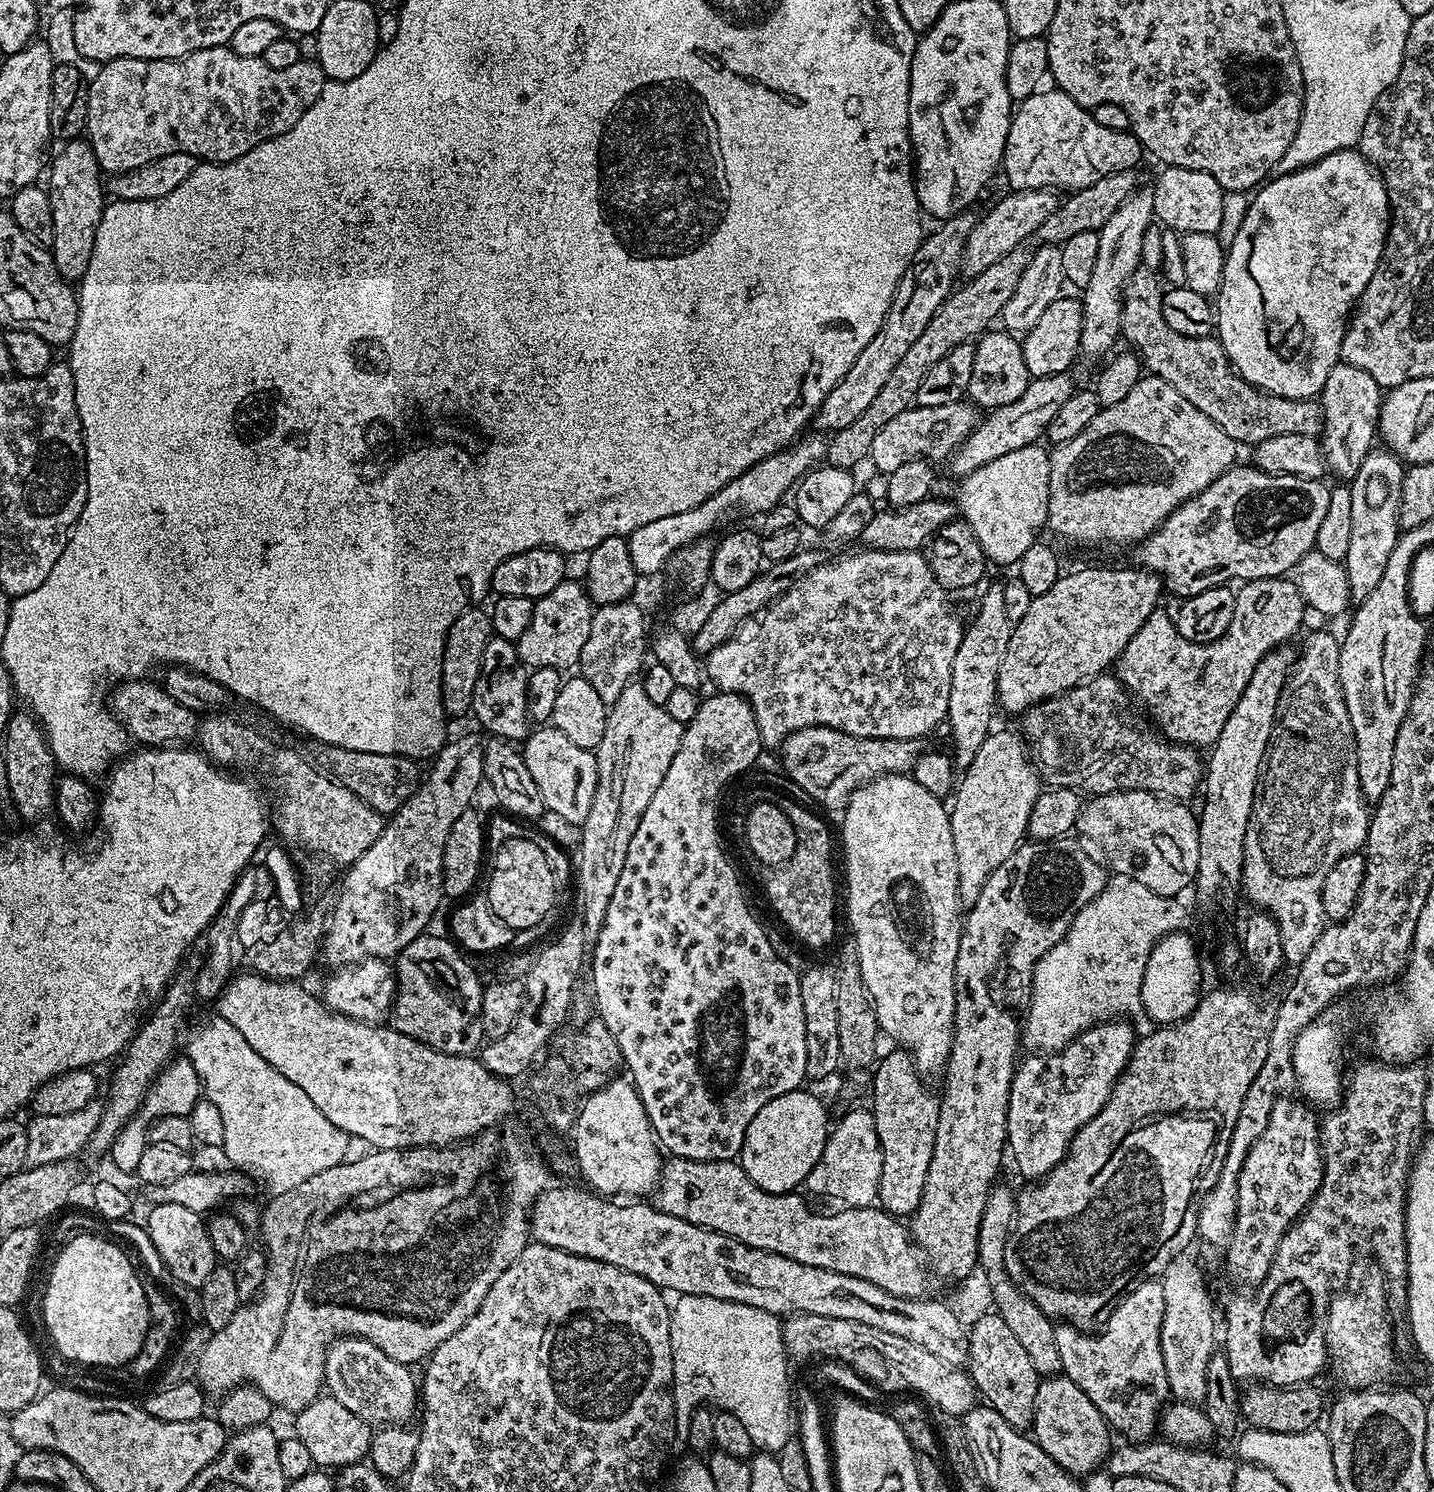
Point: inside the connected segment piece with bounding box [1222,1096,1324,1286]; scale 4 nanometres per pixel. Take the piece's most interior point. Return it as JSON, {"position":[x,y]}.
{"position":[1285,1168]}

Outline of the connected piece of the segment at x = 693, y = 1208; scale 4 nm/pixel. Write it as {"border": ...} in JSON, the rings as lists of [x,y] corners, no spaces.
{"border":[[[672,1156],[663,1161],[663,1168],[660,1172],[660,1180],[654,1191],[654,1204],[660,1211],[666,1214],[674,1214],[674,1218],[682,1218],[686,1222],[690,1222],[694,1226],[702,1226],[708,1228],[712,1232],[720,1232],[723,1236],[729,1236],[735,1240],[741,1240],[746,1246],[757,1248],[758,1250],[766,1250],[774,1254],[782,1254],[786,1258],[794,1258],[794,1262],[802,1262],[802,1266],[814,1266],[822,1270],[834,1270],[838,1274],[846,1274],[854,1278],[862,1278],[866,1282],[872,1282],[874,1286],[878,1286],[882,1290],[886,1290],[895,1296],[902,1298],[910,1298],[911,1300],[919,1300],[925,1295],[924,1292],[928,1288],[928,1276],[924,1273],[926,1269],[925,1261],[922,1259],[922,1253],[916,1247],[909,1229],[904,1228],[897,1217],[890,1215],[879,1206],[871,1206],[867,1208],[849,1208],[841,1207],[838,1211],[841,1212],[815,1212],[814,1209],[808,1208],[806,1201],[800,1197],[799,1191],[783,1192],[782,1194],[770,1194],[766,1190],[762,1190],[755,1184],[746,1174],[746,1170],[736,1160],[691,1160],[690,1158],[682,1158],[681,1156]]]}

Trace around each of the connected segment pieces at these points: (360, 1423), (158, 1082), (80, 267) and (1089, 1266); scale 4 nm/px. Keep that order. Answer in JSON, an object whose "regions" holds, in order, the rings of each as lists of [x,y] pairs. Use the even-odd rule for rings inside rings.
{"regions":[[[[317,1396],[314,1402],[310,1402],[310,1406],[295,1413],[294,1420],[294,1434],[310,1450],[313,1465],[324,1470],[339,1470],[347,1464],[361,1463],[367,1457],[373,1429],[368,1421],[358,1418],[358,1414],[350,1414],[350,1410],[346,1410],[346,1406],[342,1406],[342,1402],[333,1396]]],[[[176,1058],[167,1063],[149,1086],[148,1092],[143,1096],[143,1103],[140,1105],[139,1111],[125,1125],[124,1129],[118,1134],[118,1138],[114,1138],[110,1149],[113,1166],[120,1172],[135,1173],[138,1158],[142,1158],[142,1150],[149,1144],[149,1124],[163,1116],[191,1117],[199,1100],[202,1100],[200,1079],[190,1061],[186,1058],[180,1058],[180,1060]]],[[[87,139],[67,141],[61,148],[64,149],[53,160],[51,157],[50,171],[47,173],[48,208],[52,211],[50,251],[54,266],[58,266],[58,274],[62,274],[69,282],[79,282],[86,274],[86,266],[90,266],[90,254],[94,254],[94,238],[104,213],[106,188],[102,180],[100,184],[100,164]]],[[[1216,988],[1213,992],[1205,991],[1200,997],[1200,1001],[1196,1003],[1196,1008],[1184,1020],[1177,1020],[1175,1024],[1166,1024],[1156,1026],[1152,1033],[1148,1036],[1141,1036],[1137,1039],[1136,1046],[1132,1050],[1132,1056],[1128,1060],[1128,1064],[1116,1080],[1116,1084],[1112,1087],[1112,1095],[1109,1096],[1106,1106],[1102,1106],[1102,1110],[1098,1110],[1098,1114],[1094,1114],[1094,1118],[1090,1118],[1090,1122],[1086,1122],[1086,1126],[1082,1126],[1082,1130],[1078,1130],[1078,1134],[1074,1134],[1072,1145],[1068,1147],[1068,1154],[1064,1161],[1058,1165],[1055,1170],[1043,1177],[1033,1188],[1022,1191],[1016,1198],[1016,1223],[1014,1225],[1014,1248],[1020,1251],[1020,1264],[1028,1271],[1028,1277],[1022,1280],[1023,1291],[1027,1292],[1029,1298],[1034,1302],[1034,1306],[1038,1306],[1038,1310],[1042,1310],[1042,1314],[1046,1314],[1053,1322],[1063,1322],[1072,1324],[1080,1332],[1095,1334],[1104,1327],[1104,1323],[1110,1318],[1110,1314],[1114,1314],[1121,1302],[1125,1300],[1142,1282],[1153,1278],[1163,1277],[1164,1271],[1172,1265],[1173,1260],[1185,1251],[1184,1248],[1193,1239],[1197,1239],[1198,1233],[1196,1223],[1198,1222],[1198,1214],[1200,1213],[1200,1203],[1210,1194],[1210,1190],[1214,1190],[1214,1186],[1218,1182],[1218,1178],[1222,1174],[1222,1166],[1226,1158],[1226,1150],[1230,1146],[1230,1134],[1234,1134],[1234,1122],[1238,1122],[1238,1110],[1242,1110],[1242,1098],[1246,1098],[1246,1090],[1250,1090],[1250,1082],[1254,1082],[1254,1078],[1258,1074],[1258,1070],[1262,1070],[1262,1062],[1266,1062],[1266,1054],[1270,1050],[1270,1034],[1272,1033],[1272,1022],[1274,1016],[1271,1011],[1260,1005],[1260,1000],[1248,988]]]]}

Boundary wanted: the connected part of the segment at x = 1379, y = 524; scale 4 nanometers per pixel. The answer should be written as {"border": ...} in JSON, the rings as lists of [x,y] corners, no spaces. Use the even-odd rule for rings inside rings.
{"border":[[[1373,450],[1368,453],[1362,466],[1358,466],[1358,474],[1350,482],[1350,550],[1346,550],[1346,558],[1342,563],[1352,584],[1353,601],[1370,598],[1401,534],[1398,506],[1402,498],[1405,471],[1404,461],[1395,452]]]}

